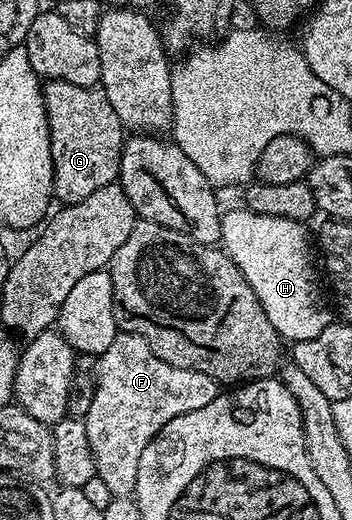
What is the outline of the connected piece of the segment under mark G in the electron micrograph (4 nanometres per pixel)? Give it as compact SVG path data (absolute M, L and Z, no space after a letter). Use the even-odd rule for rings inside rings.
M65 81L43 82L44 106L48 112L48 134L52 152L52 191L61 206L82 203L98 187L113 184L120 176L120 160L126 140L123 123L114 115L104 90Z

